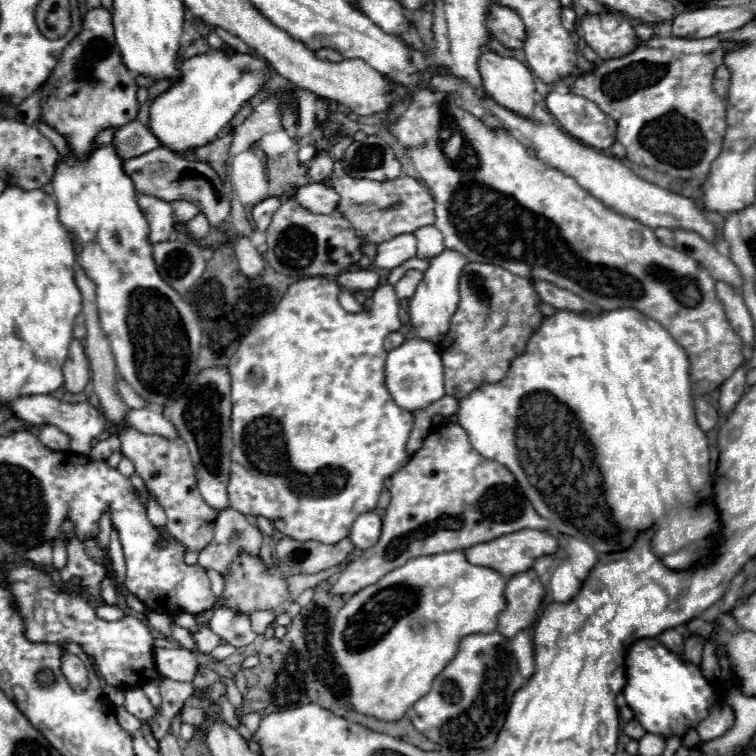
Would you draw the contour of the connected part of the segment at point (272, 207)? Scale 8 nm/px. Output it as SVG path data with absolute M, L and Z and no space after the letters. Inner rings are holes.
M266 198L266 200L262 200L260 204L254 206L252 216L254 216L254 222L256 222L258 230L264 232L268 228L268 224L272 220L272 214L276 212L276 208L280 208L280 204L282 204L282 198Z

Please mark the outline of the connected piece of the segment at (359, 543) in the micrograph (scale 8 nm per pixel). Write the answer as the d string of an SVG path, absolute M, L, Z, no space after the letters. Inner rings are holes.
M364 512L356 518L350 530L350 540L358 550L368 550L376 544L380 532L382 532L382 518L376 512Z

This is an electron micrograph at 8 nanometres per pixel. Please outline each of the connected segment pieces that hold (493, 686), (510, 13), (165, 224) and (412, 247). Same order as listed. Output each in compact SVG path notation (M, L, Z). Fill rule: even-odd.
M498 632L470 634L460 642L458 654L438 674L430 692L412 706L412 724L428 740L454 752L466 752L472 748L486 750L496 742L496 736L508 712L508 700L512 698L512 694L506 694L508 678L508 640Z
M500 4L490 6L488 28L498 42L502 42L506 48L512 48L512 50L520 50L526 40L526 32L520 16L514 10Z
M138 196L138 206L150 224L150 234L148 234L150 244L168 240L176 224L172 204L164 200L152 200L152 196Z
M400 234L400 236L394 236L392 240L386 240L378 246L374 266L392 270L414 256L416 256L416 236L414 234Z

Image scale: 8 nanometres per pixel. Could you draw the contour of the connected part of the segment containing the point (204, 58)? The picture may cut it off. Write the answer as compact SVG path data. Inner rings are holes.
M240 52L200 54L180 64L180 78L150 104L150 132L160 140L160 146L186 152L196 150L222 132L234 114L258 94L268 78L264 60Z

